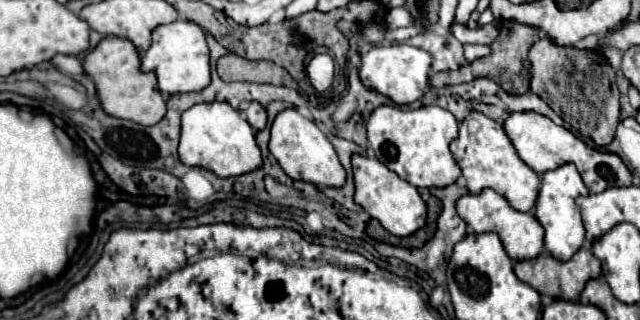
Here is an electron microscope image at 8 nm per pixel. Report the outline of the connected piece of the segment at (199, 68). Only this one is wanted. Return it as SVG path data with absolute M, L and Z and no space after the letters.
M185 20L157 26L153 30L151 48L141 56L141 72L155 72L157 90L165 96L203 90L209 84L209 48L205 32L197 24Z

